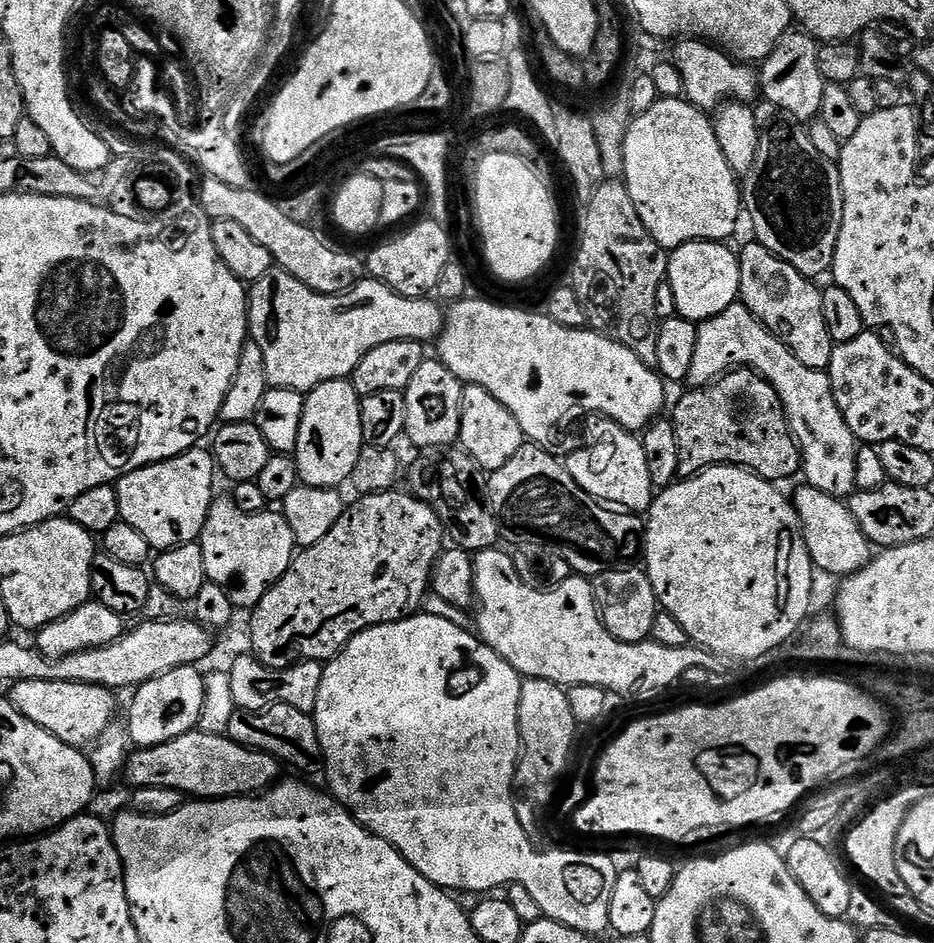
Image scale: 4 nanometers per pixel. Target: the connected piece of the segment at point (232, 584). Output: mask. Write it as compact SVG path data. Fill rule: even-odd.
M213 499L206 526L202 530L198 541L202 550L202 562L206 562L207 583L222 586L230 598L233 609L251 610L256 603L272 589L279 580L284 577L286 570L292 565L292 557L298 551L298 545L290 526L286 523L279 511L265 510L258 514L246 514L238 510L231 499Z

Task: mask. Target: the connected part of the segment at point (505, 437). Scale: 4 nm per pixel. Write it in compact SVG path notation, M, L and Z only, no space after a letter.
M470 384L462 394L458 444L468 453L477 469L484 471L485 468L485 473L491 474L506 466L506 462L510 462L510 458L525 447L526 437L522 426L518 426L518 418L514 418L514 414L510 414L510 410L506 410L506 406L494 398L494 394L482 390L482 386Z

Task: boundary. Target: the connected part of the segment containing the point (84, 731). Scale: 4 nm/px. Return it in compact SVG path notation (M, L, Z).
M18 680L6 692L7 699L30 722L42 726L54 738L84 750L114 723L116 700L109 689L101 684L75 684L57 680Z

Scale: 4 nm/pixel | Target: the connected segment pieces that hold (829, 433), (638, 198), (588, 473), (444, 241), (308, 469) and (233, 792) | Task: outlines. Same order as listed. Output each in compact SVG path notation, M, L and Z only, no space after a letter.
M743 302L732 304L722 310L722 314L697 327L697 345L686 380L689 385L703 386L737 368L750 368L774 386L784 407L788 428L800 447L800 466L802 476L808 479L805 480L807 487L837 498L847 498L857 491L858 441L850 434L850 426L846 426L838 402L834 402L834 390L827 371L802 366L792 351Z
M658 98L654 102L654 106L650 106L645 112L633 115L632 123L629 124L624 139L624 174L622 182L627 186L630 198L634 202L634 210L638 210L638 218L642 218L648 233L665 250L671 250L682 246L686 242L694 242L695 240L727 241L729 239L727 236L735 230L740 216L742 220L742 188L738 183L737 173L730 170L730 164L726 162L726 158L722 155L722 146L718 146L716 125L710 119L707 111L696 108L684 98Z
M596 418L584 436L584 445L566 460L569 474L594 497L608 506L615 506L620 510L627 510L632 514L647 513L648 507L654 499L654 489L650 478L650 469L646 466L646 450L639 435L628 432L621 424L615 424L607 418Z
M432 218L415 224L408 226L413 228L405 227L401 236L382 241L366 256L366 272L371 279L382 281L387 288L392 288L398 294L424 298L435 293L438 278L454 254L452 244L448 241L449 229L445 225L436 224Z
M351 379L322 382L305 395L302 426L298 430L294 453L301 485L337 489L340 482L351 478L359 454L366 447L362 438L360 397Z
M193 730L182 734L182 738L174 738L158 746L136 748L125 760L122 776L132 783L133 789L146 786L166 786L166 790L178 790L188 798L225 800L227 796L251 796L271 788L281 779L280 768L282 769L281 761L276 757L242 746L238 742L229 740L227 735Z

